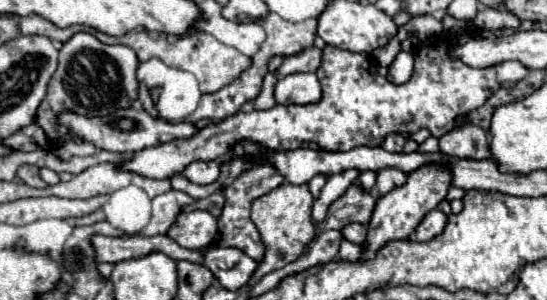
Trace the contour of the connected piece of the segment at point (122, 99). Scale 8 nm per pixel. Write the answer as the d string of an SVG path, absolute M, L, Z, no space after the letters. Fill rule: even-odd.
M88 32L74 34L62 48L60 48L60 62L58 70L54 72L48 94L38 108L36 124L44 130L52 144L60 142L76 142L82 144L80 138L72 136L66 126L56 126L56 118L72 110L82 116L108 116L116 110L130 108L132 102L138 98L138 78L136 78L138 58L136 52L128 46L108 46L102 44L96 36Z

